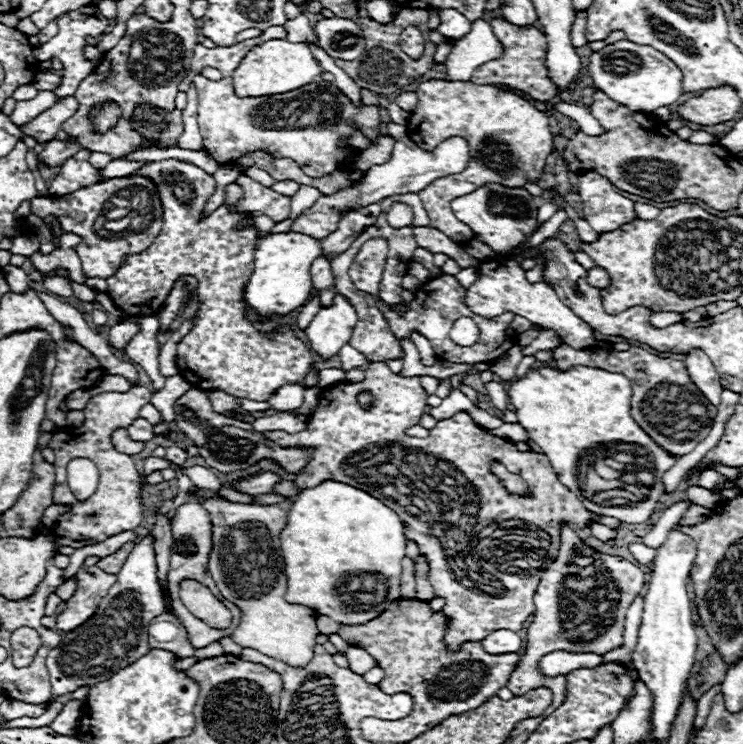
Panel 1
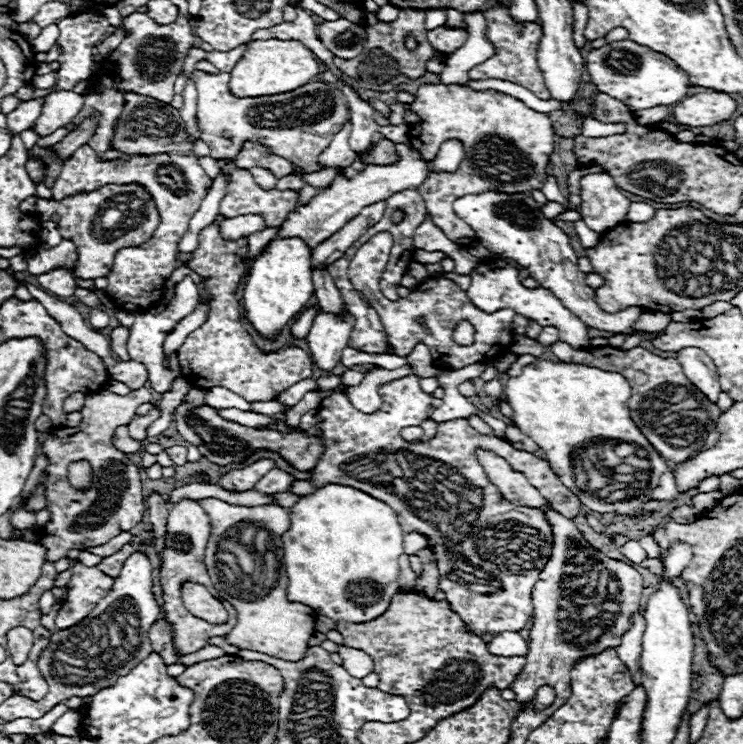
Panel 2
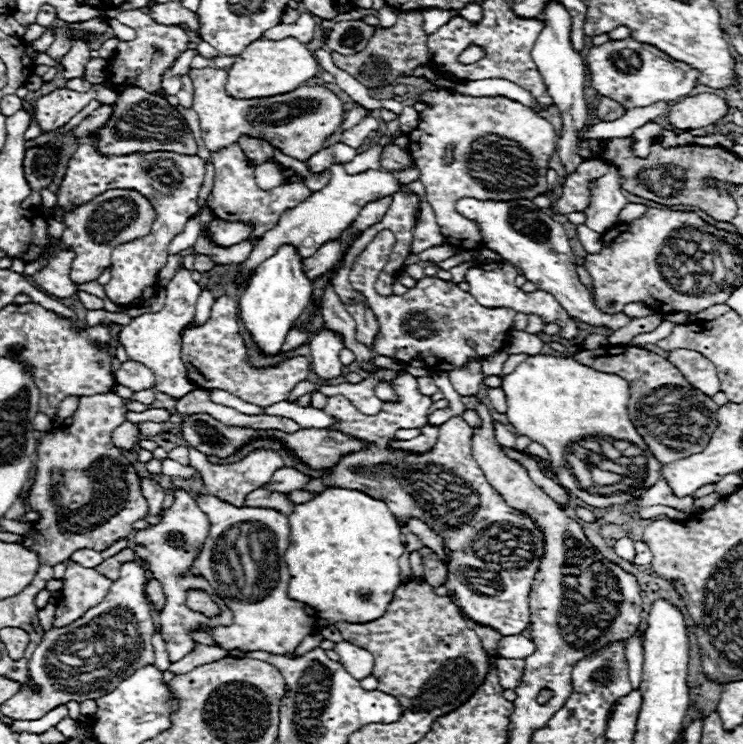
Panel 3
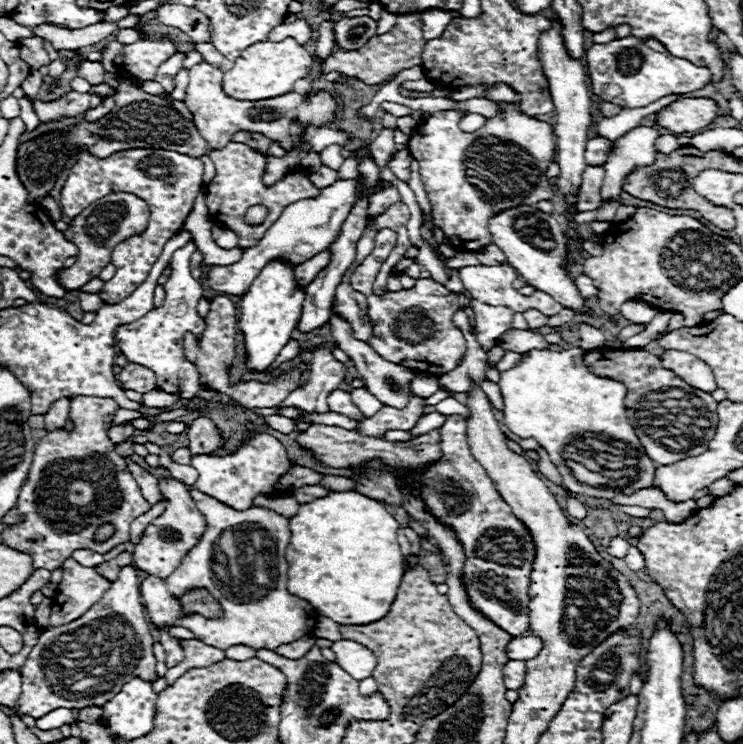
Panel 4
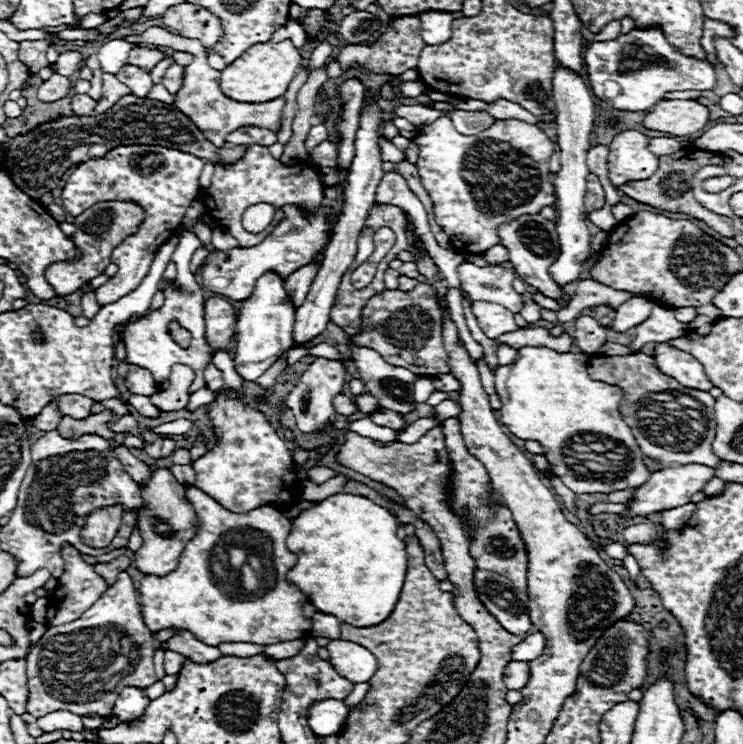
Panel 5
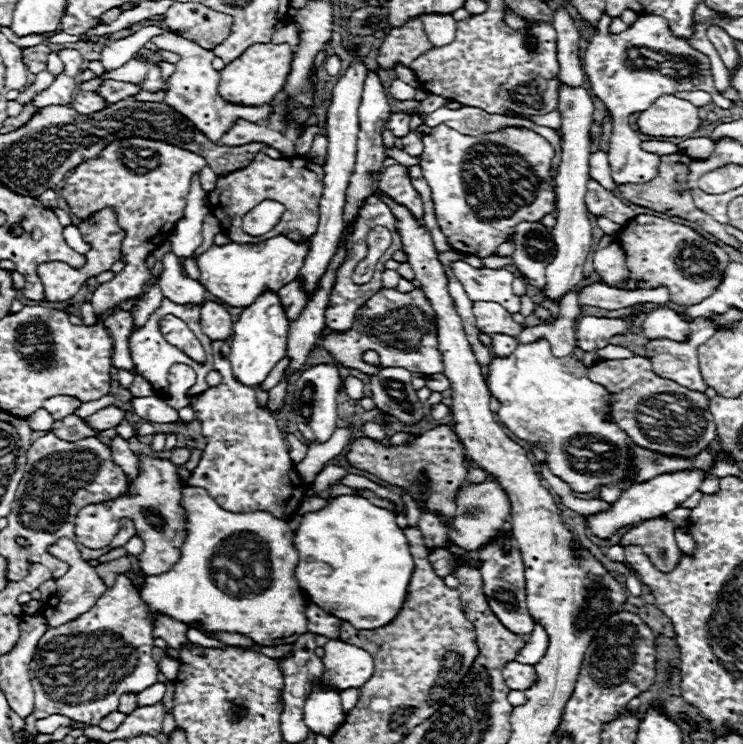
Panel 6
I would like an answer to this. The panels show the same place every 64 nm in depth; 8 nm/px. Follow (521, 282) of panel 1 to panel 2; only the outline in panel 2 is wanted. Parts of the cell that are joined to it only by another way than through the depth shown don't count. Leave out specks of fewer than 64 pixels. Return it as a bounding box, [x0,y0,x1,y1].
[468,258,590,348]

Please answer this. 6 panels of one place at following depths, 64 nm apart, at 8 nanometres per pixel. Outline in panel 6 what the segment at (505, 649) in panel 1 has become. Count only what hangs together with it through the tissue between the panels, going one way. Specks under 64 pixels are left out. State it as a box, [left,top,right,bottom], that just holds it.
[516,624,548,666]

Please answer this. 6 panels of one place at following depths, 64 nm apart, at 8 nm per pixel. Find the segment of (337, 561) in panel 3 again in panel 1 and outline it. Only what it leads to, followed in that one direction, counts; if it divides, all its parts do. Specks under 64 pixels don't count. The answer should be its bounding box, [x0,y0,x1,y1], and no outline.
[280,482,406,624]

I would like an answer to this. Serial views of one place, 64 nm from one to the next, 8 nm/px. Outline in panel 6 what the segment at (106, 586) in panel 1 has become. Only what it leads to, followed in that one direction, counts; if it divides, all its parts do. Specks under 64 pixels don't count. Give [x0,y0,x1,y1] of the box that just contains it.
[42,538,106,626]

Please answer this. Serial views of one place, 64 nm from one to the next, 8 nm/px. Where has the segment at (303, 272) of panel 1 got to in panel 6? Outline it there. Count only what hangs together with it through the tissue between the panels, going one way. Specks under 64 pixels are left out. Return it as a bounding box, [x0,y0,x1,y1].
[230,292,290,386]

